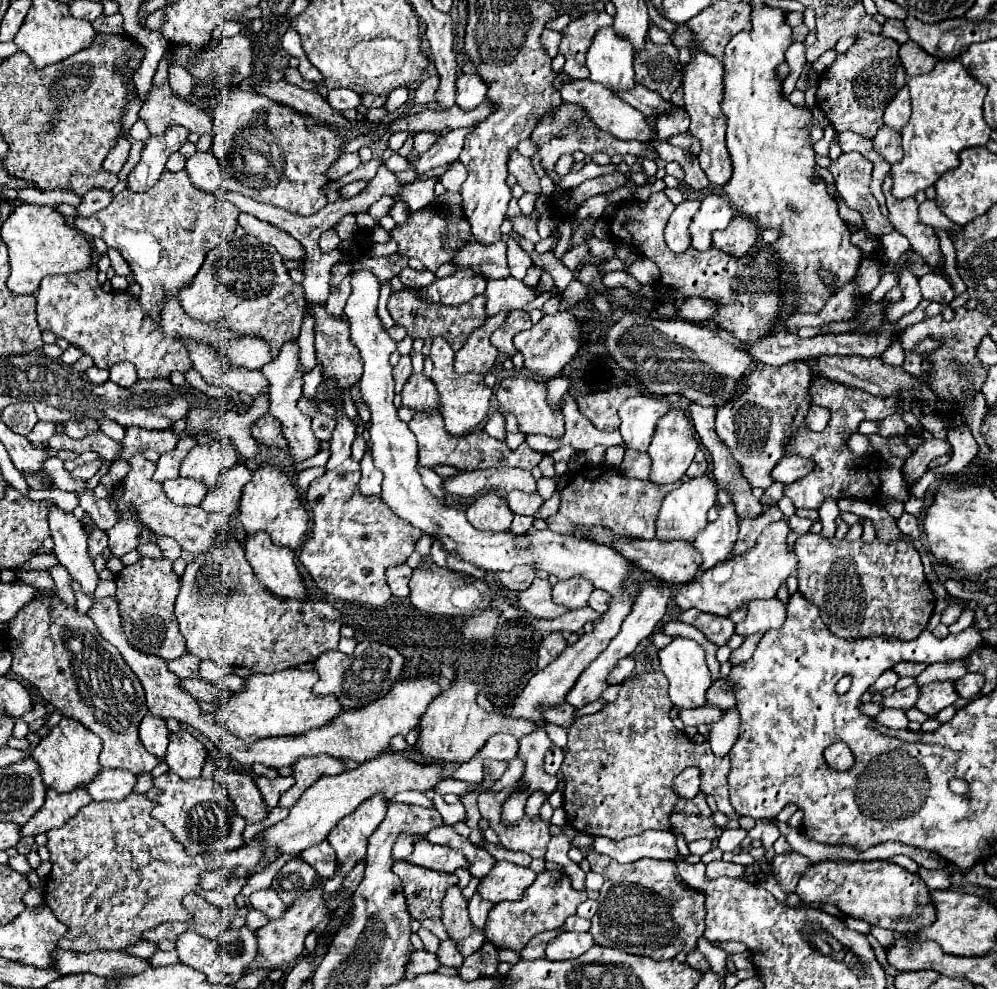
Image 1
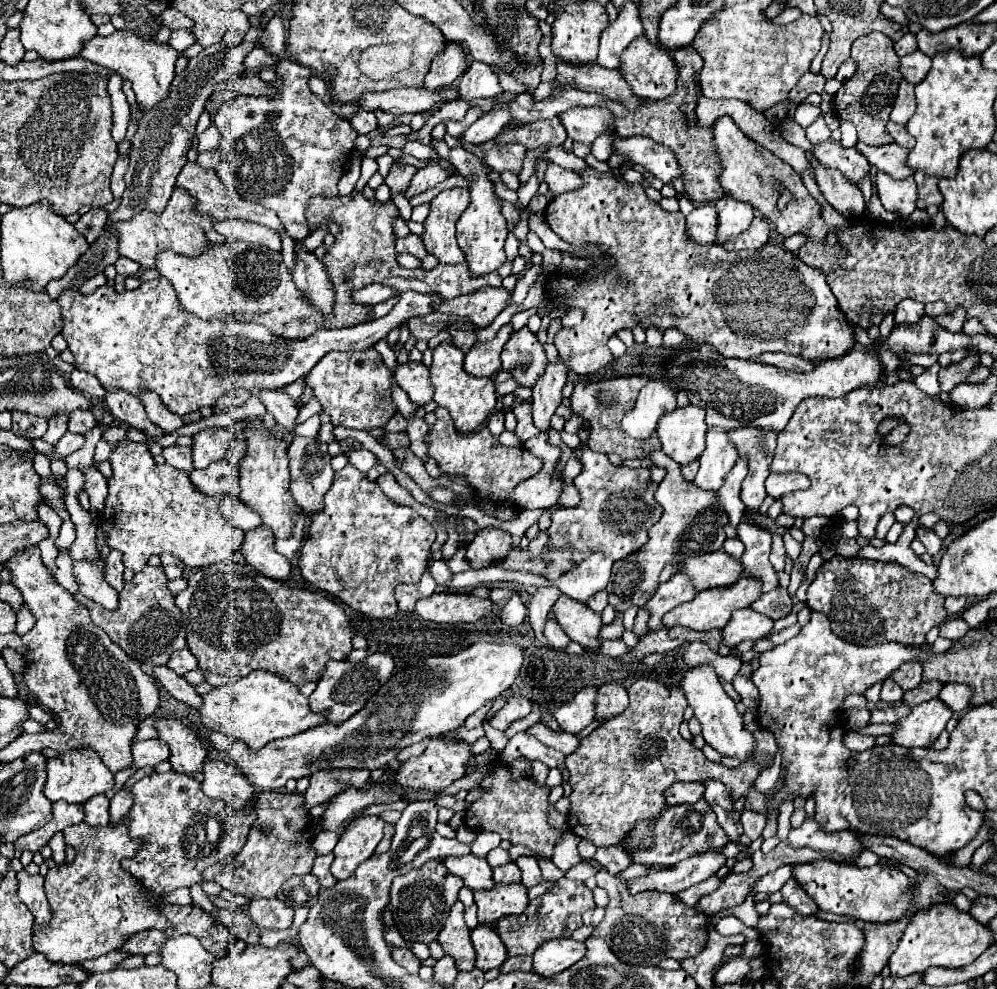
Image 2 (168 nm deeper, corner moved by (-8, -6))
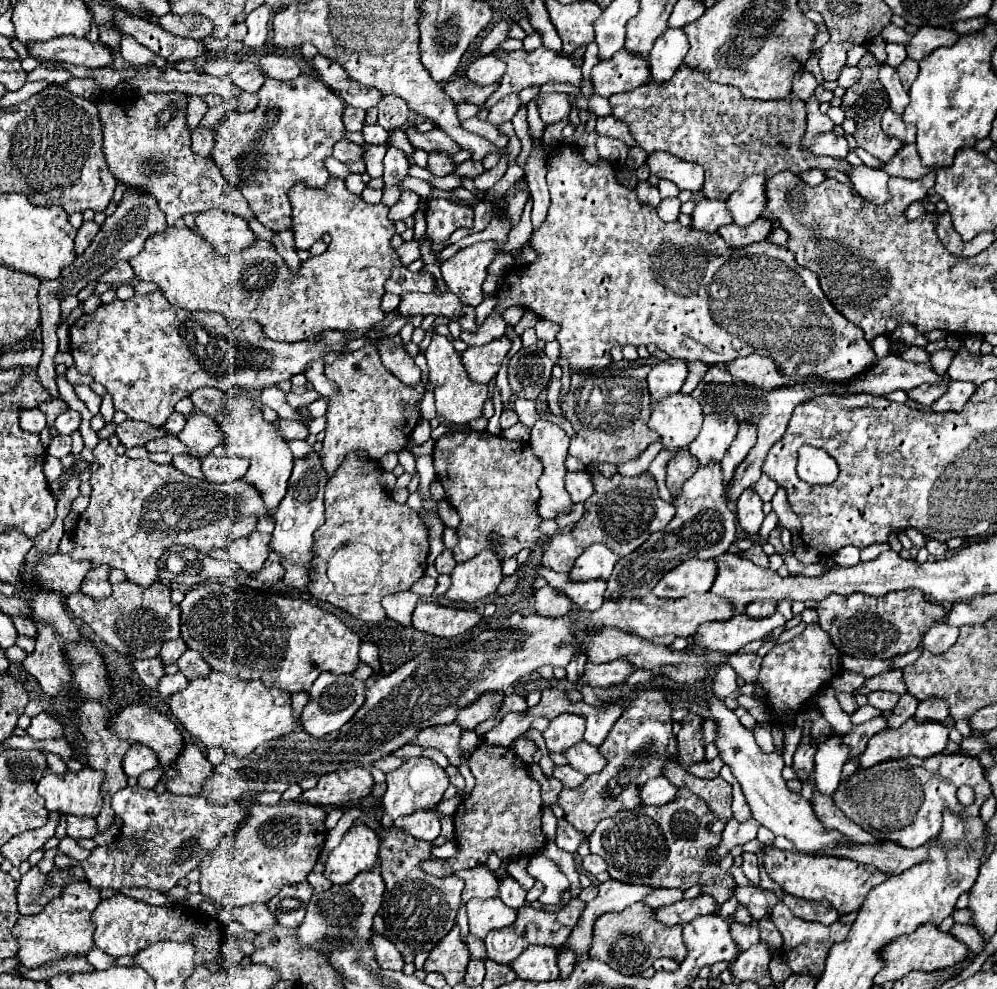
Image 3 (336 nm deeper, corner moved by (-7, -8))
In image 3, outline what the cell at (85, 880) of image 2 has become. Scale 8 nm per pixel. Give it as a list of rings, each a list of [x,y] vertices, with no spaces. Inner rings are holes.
[[[72,883],[72,887],[64,887],[64,895],[60,899],[54,899],[40,915],[32,915],[28,919],[18,919],[16,927],[12,929],[12,935],[18,943],[16,959],[24,967],[38,967],[46,961],[54,961],[64,955],[84,955],[88,949],[92,949],[94,941],[94,923],[90,921],[92,911],[98,907],[100,895],[98,891],[92,891],[86,883]]]

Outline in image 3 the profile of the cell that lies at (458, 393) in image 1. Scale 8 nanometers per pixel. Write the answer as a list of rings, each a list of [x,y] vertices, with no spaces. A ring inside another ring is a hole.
[[[434,333],[432,343],[426,349],[426,361],[430,369],[430,381],[436,385],[434,397],[436,397],[436,411],[440,417],[444,417],[452,425],[466,425],[472,419],[478,419],[482,415],[482,407],[488,399],[488,387],[472,381],[462,365],[462,355],[456,353],[450,339],[444,335]]]

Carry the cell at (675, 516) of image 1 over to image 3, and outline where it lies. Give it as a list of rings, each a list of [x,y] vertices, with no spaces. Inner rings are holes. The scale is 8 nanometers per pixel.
[[[708,413],[704,415],[704,425],[698,437],[690,443],[688,451],[698,457],[700,467],[704,467],[708,461],[720,461],[724,457],[724,451],[736,437],[736,431],[738,421],[734,415]]]

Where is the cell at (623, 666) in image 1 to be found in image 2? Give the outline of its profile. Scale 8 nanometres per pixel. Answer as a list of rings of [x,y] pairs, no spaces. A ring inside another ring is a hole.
[[[611,681],[599,689],[597,695],[597,717],[609,719],[613,715],[619,715],[629,705],[627,689],[619,681]]]

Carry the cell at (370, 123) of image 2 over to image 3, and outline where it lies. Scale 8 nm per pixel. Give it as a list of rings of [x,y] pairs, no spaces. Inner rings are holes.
[[[346,107],[342,121],[348,131],[360,131],[364,127],[364,111],[356,109],[356,107]]]

